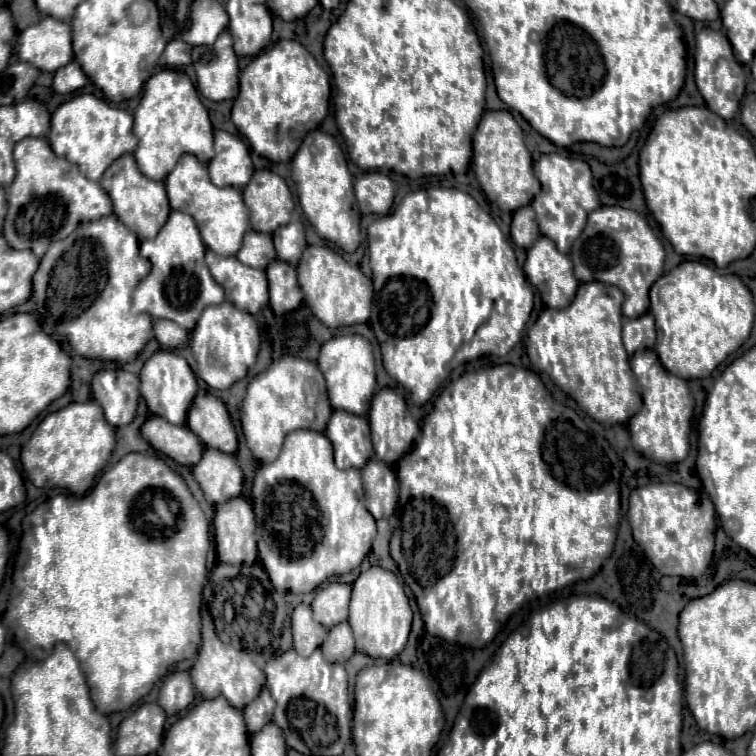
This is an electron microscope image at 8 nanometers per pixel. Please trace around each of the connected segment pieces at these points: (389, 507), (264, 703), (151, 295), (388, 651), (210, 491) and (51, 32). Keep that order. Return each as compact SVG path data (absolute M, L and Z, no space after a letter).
M370 459L362 469L362 481L366 491L366 507L372 517L390 517L398 503L398 481L394 471L386 463Z
M264 687L260 695L250 705L244 707L244 719L246 719L248 731L252 735L258 733L258 729L262 729L266 723L272 721L272 713L274 713L274 699L270 691Z
M172 211L160 233L140 243L140 255L152 263L152 271L136 285L132 293L132 311L150 313L154 319L170 319L190 333L202 309L224 301L224 289L212 279L204 253L206 247L194 219L188 213Z
M370 567L368 571L360 573L360 577L352 585L348 623L354 631L356 651L378 659L394 659L404 649L412 625L412 609L402 585L392 571Z
M206 449L202 461L192 469L196 483L212 505L220 505L242 493L242 469L234 455Z
M44 17L20 33L18 57L40 71L54 73L72 61L72 29L66 21Z

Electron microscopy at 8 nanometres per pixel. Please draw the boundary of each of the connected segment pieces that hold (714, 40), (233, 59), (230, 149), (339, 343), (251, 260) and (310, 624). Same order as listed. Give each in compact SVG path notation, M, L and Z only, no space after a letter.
M702 29L696 35L694 61L696 61L696 67L694 67L696 87L702 93L708 109L718 113L722 119L730 121L740 107L740 99L742 99L744 87L746 87L746 75L744 75L744 67L734 59L732 47L730 47L730 41L726 39L726 35L720 31L714 31L714 29Z
M228 31L220 33L218 41L210 47L194 47L192 61L198 79L198 89L206 99L224 101L224 99L234 99L238 95L238 57L232 51L232 37Z
M216 131L214 151L216 151L214 159L208 163L208 173L212 183L218 187L242 189L254 173L246 143L238 135Z
M362 335L335 336L326 341L320 349L318 367L326 377L326 386L330 405L334 409L344 409L354 415L366 415L370 409L370 399L376 391L376 371L372 345Z
M248 231L248 233L244 235L244 243L242 243L240 251L236 253L236 257L238 257L244 265L248 265L248 267L266 269L266 265L276 259L274 245L272 245L272 237L270 237L268 233Z
M300 603L292 611L292 635L294 635L294 649L298 655L308 657L314 649L322 645L322 641L326 639L326 633L328 633L326 627L314 621L310 605Z

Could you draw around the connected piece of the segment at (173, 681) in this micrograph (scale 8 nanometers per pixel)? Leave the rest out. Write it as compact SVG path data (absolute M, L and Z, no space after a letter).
M172 671L170 675L164 677L158 691L158 705L168 715L184 711L192 701L194 701L194 687L186 671Z

